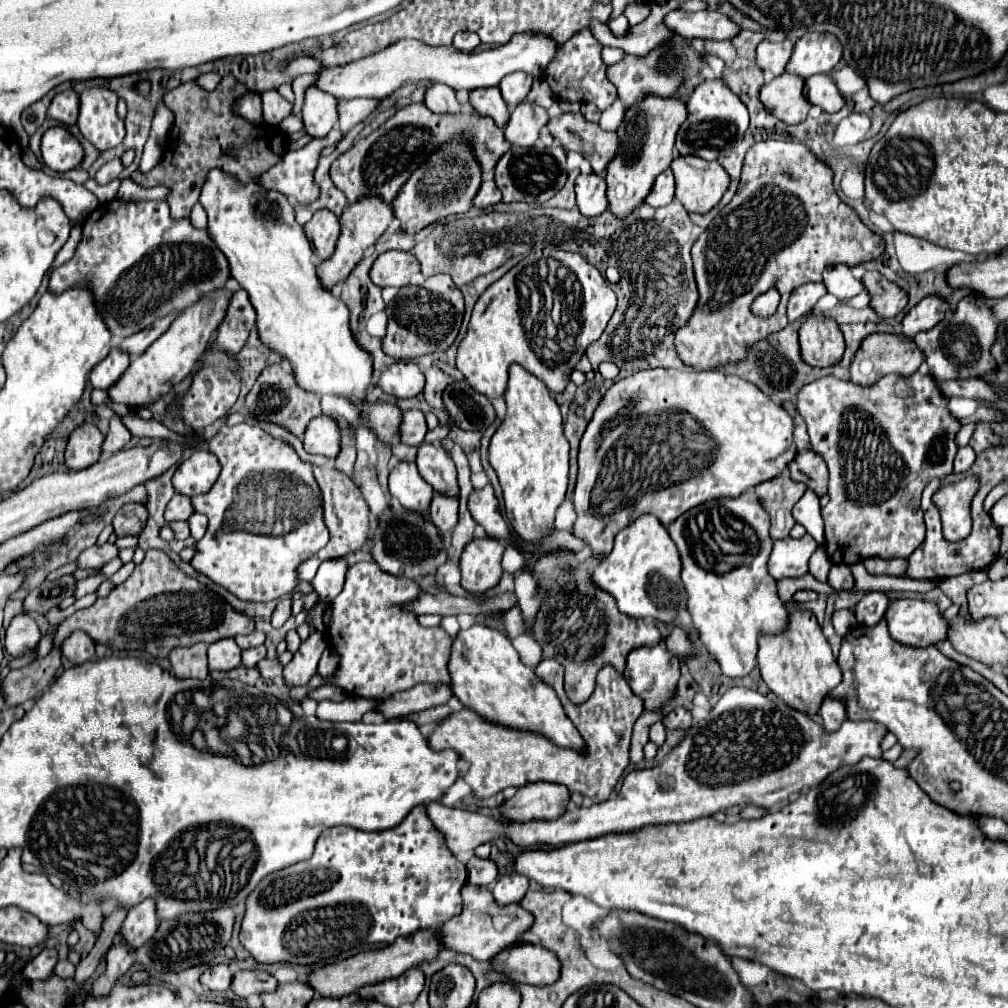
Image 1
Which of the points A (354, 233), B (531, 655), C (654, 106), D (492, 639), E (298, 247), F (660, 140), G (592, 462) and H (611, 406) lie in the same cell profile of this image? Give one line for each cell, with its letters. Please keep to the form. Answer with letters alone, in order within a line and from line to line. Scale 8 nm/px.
A
B
C F
D
E
G H

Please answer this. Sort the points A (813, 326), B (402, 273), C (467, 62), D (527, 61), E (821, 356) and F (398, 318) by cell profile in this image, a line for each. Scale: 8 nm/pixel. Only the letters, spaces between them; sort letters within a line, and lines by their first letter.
A E
B
C D
F

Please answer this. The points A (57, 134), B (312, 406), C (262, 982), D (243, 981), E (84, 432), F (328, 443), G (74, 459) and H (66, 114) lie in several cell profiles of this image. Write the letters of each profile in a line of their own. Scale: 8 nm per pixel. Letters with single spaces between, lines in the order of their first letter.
A
B
C D
E G
F
H

